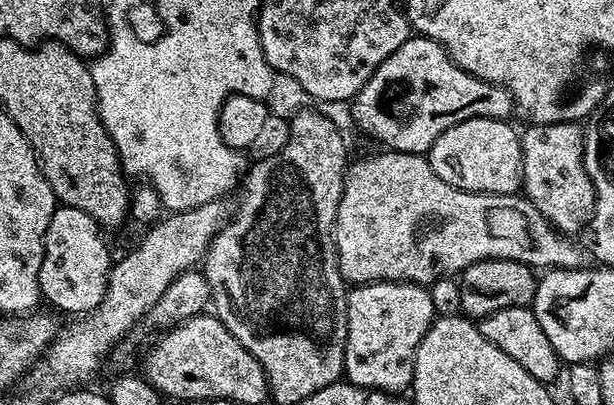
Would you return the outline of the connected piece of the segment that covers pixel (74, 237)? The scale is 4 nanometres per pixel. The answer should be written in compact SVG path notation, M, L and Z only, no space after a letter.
M59 205L52 212L44 240L44 260L40 264L38 283L42 289L42 298L50 301L55 311L63 310L66 314L74 314L72 316L85 316L98 307L100 300L104 300L112 257L102 234L103 227L80 208Z

